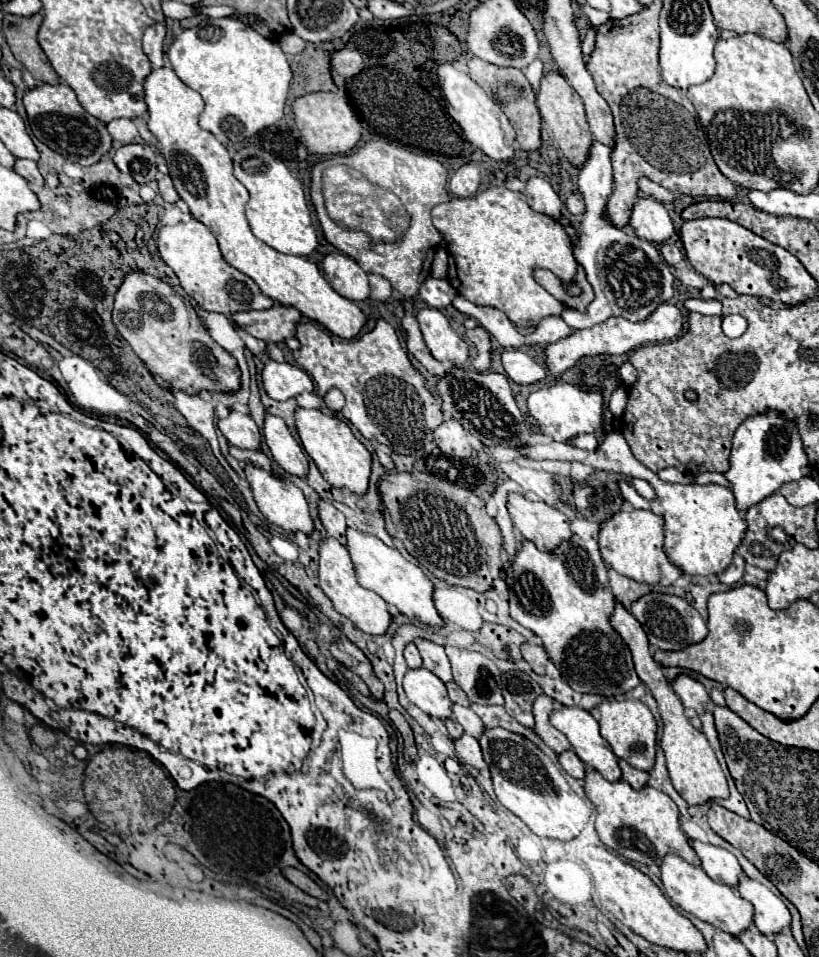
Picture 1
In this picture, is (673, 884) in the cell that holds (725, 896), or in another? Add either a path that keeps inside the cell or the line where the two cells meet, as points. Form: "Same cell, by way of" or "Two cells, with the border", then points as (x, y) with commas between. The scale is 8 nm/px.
Same cell, by way of (700, 884)

